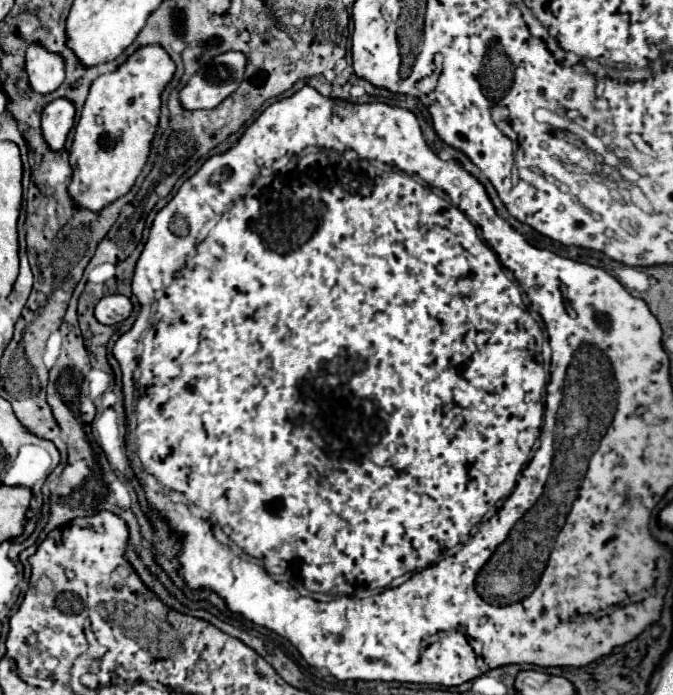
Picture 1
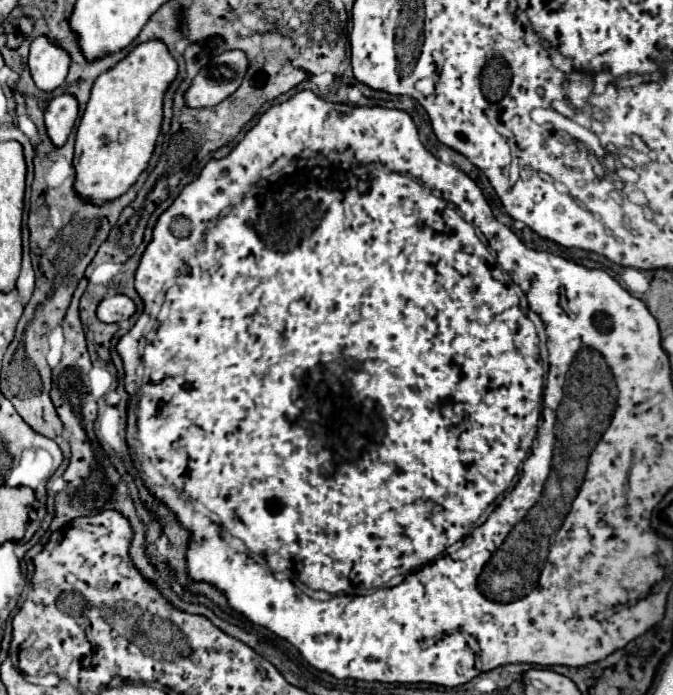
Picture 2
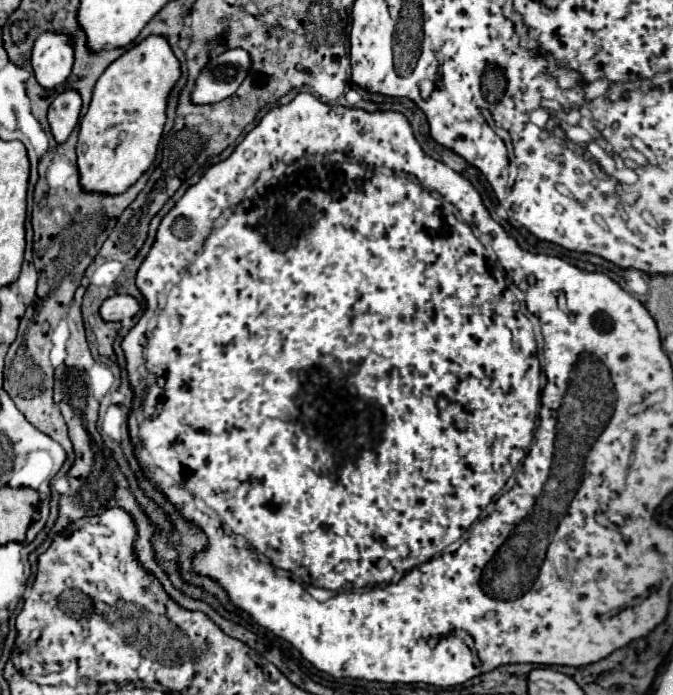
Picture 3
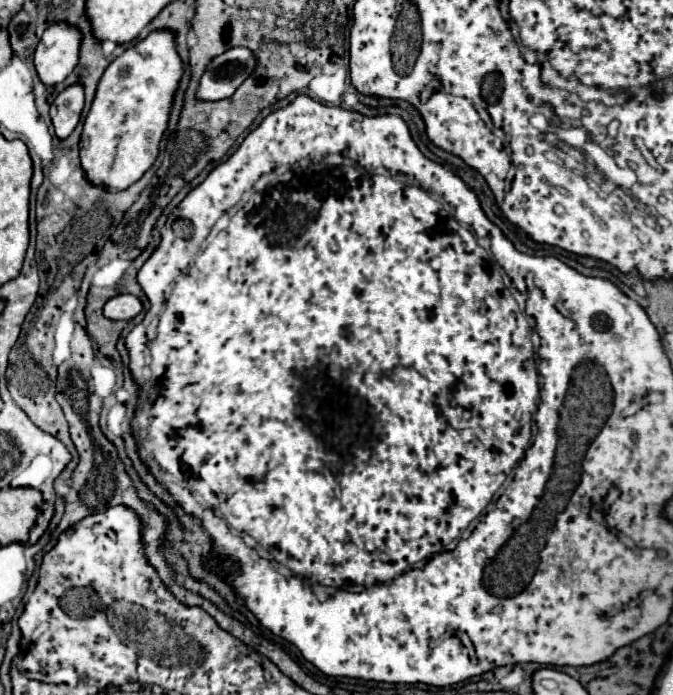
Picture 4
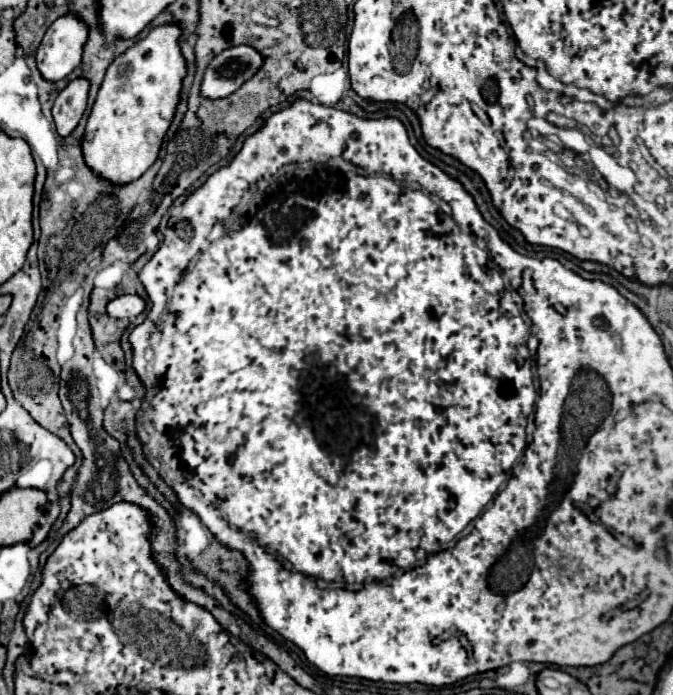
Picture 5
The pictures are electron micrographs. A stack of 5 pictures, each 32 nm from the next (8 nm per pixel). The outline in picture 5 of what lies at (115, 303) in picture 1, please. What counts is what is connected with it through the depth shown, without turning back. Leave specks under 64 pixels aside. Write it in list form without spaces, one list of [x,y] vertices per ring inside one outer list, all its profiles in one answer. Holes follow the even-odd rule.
[[[116,296],[108,302],[106,314],[112,318],[134,318],[144,310],[144,300],[140,296]]]

